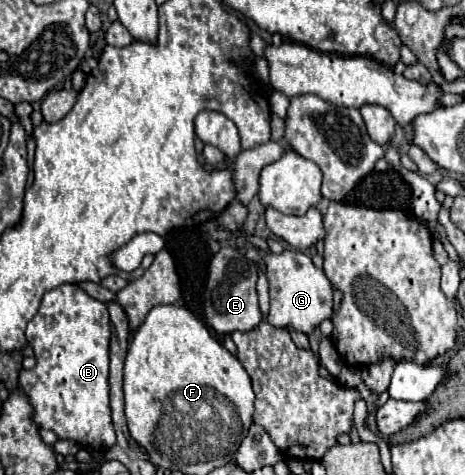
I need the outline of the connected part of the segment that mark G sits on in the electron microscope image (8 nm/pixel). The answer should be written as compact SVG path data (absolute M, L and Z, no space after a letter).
M271 250L261 252L265 274L269 280L271 294L271 310L267 314L267 322L275 328L293 328L303 334L311 334L325 318L333 314L333 292L331 282L323 274L321 268L315 268L311 258L299 250L283 250L281 254L273 254Z

